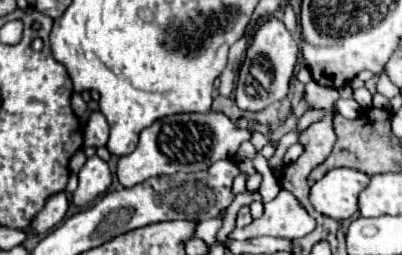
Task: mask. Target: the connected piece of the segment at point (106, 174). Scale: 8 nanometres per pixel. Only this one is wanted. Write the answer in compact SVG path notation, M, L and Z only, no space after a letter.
M98 155L90 157L78 173L78 189L74 191L74 205L84 207L92 203L100 193L104 193L112 183L108 163Z

